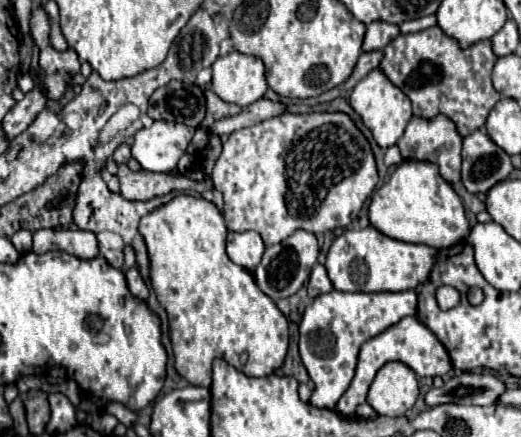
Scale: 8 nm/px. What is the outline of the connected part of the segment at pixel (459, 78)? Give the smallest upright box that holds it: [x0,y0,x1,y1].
[380,26,500,136]

